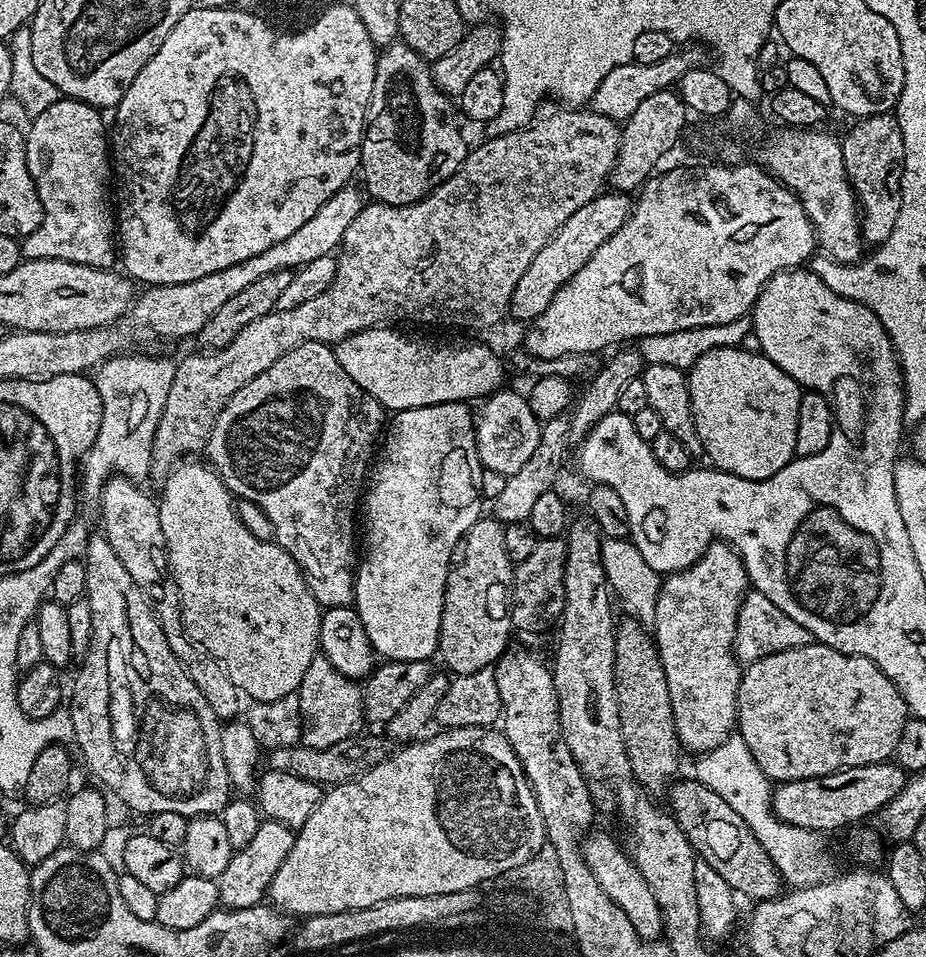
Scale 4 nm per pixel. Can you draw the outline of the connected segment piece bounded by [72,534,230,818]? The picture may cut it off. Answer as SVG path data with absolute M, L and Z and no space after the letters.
M102 534L89 535L88 545L83 555L83 566L85 568L85 593L90 606L90 618L94 618L94 630L90 638L88 652L79 661L80 669L76 672L76 681L72 684L72 732L76 735L76 744L88 763L88 768L101 780L99 783L112 791L111 795L128 807L133 813L144 812L151 814L162 810L174 810L174 814L182 814L189 818L198 816L215 816L228 805L230 799L230 785L226 774L226 762L222 762L222 742L220 741L220 729L222 721L216 717L214 710L210 710L210 702L190 682L186 670L174 658L174 650L170 650L170 642L166 642L166 634L162 634L162 626L157 620L153 605L147 596L140 591L140 587L130 578L126 566L114 554L114 546Z

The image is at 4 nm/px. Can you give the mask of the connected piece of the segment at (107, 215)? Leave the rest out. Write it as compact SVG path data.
M61 98L56 100L50 106L46 106L46 110L42 110L38 115L31 117L32 125L26 128L26 166L30 170L30 178L36 184L36 193L44 206L44 217L38 226L38 230L31 232L29 236L23 237L22 240L22 256L24 260L65 260L66 262L74 262L75 264L91 264L93 266L112 266L118 260L118 244L114 239L114 233L117 231L118 225L114 215L114 204L110 199L110 136L104 132L104 120L101 109L95 108L92 104L87 104L81 100L70 100Z

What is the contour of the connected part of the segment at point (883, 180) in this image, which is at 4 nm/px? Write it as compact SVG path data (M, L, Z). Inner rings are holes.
M892 112L861 116L845 136L842 136L842 162L860 210L860 230L865 245L879 246L890 238L898 210L902 206L900 187L904 173L904 143L900 123Z

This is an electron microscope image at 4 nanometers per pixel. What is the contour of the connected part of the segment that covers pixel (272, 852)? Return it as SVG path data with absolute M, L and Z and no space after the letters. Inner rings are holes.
M265 819L258 826L258 834L247 846L235 849L230 858L230 866L222 870L216 880L220 904L225 909L252 908L268 896L268 888L272 884L274 874L278 874L278 866L286 862L286 854L290 854L290 846L294 846L296 832L285 825L270 819Z

